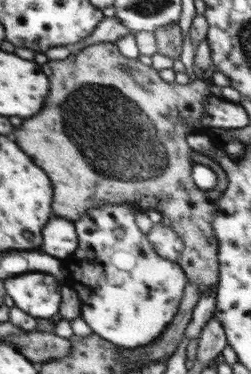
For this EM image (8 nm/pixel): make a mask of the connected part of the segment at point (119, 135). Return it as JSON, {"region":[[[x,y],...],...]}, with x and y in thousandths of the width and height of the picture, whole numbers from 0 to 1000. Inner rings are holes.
{"region":[[[402,112],[371,120],[347,120],[339,115],[315,134],[255,160],[191,163],[191,168],[175,174],[175,184],[183,184],[183,195],[199,195],[199,222],[207,222],[199,270],[183,275],[183,291],[167,291],[167,307],[127,313],[127,318],[104,318],[104,324],[88,329],[88,340],[64,345],[64,366],[72,366],[64,377],[72,377],[72,388],[88,388],[88,398],[104,398],[104,409],[143,414],[135,430],[151,430],[151,441],[167,441],[167,452],[183,452],[183,463],[199,463],[199,479],[215,484],[215,511],[223,511],[223,527],[215,527],[215,543],[223,543],[223,548],[215,548],[215,570],[223,570],[231,580],[263,580],[263,586],[303,594],[327,586],[359,556],[414,548],[414,543],[546,548],[558,564],[625,564],[677,588],[673,610],[697,618],[713,639],[721,639],[725,666],[713,671],[701,701],[721,711],[737,738],[749,743],[749,754],[789,759],[789,781],[797,781],[797,789],[813,786],[813,781],[829,781],[845,765],[861,765],[869,738],[876,735],[876,711],[865,706],[865,636],[849,623],[845,586],[849,570],[861,564],[857,543],[865,527],[900,505],[900,471],[884,452],[857,441],[833,420],[753,398],[737,377],[749,358],[821,353],[821,345],[801,334],[801,324],[813,318],[821,257],[837,254],[849,243],[837,233],[837,222],[813,214],[773,214],[745,227],[705,227],[697,219],[685,222],[685,227],[657,222],[602,176],[586,179],[586,174],[562,171],[546,160],[494,152],[466,126],[434,112]],[[765,433],[817,441],[853,460],[861,484],[849,503],[801,508],[773,495],[761,476]]]}

